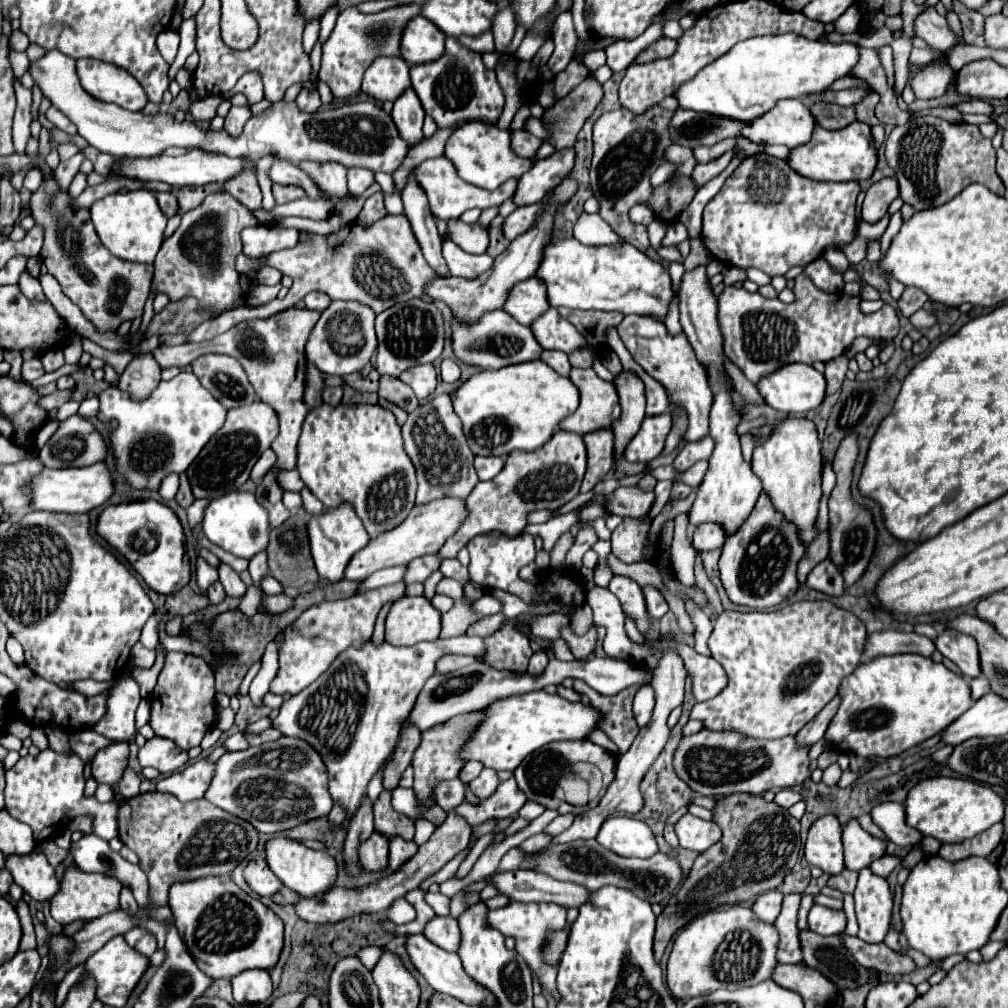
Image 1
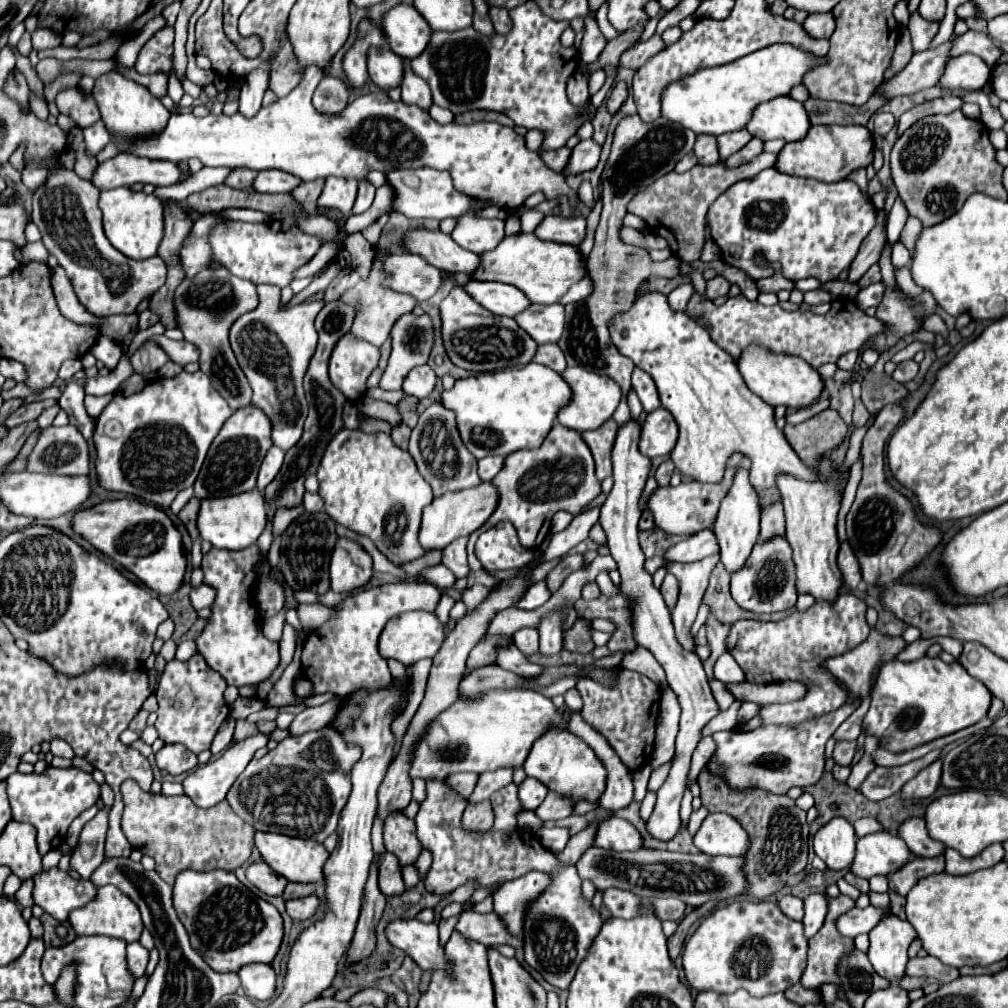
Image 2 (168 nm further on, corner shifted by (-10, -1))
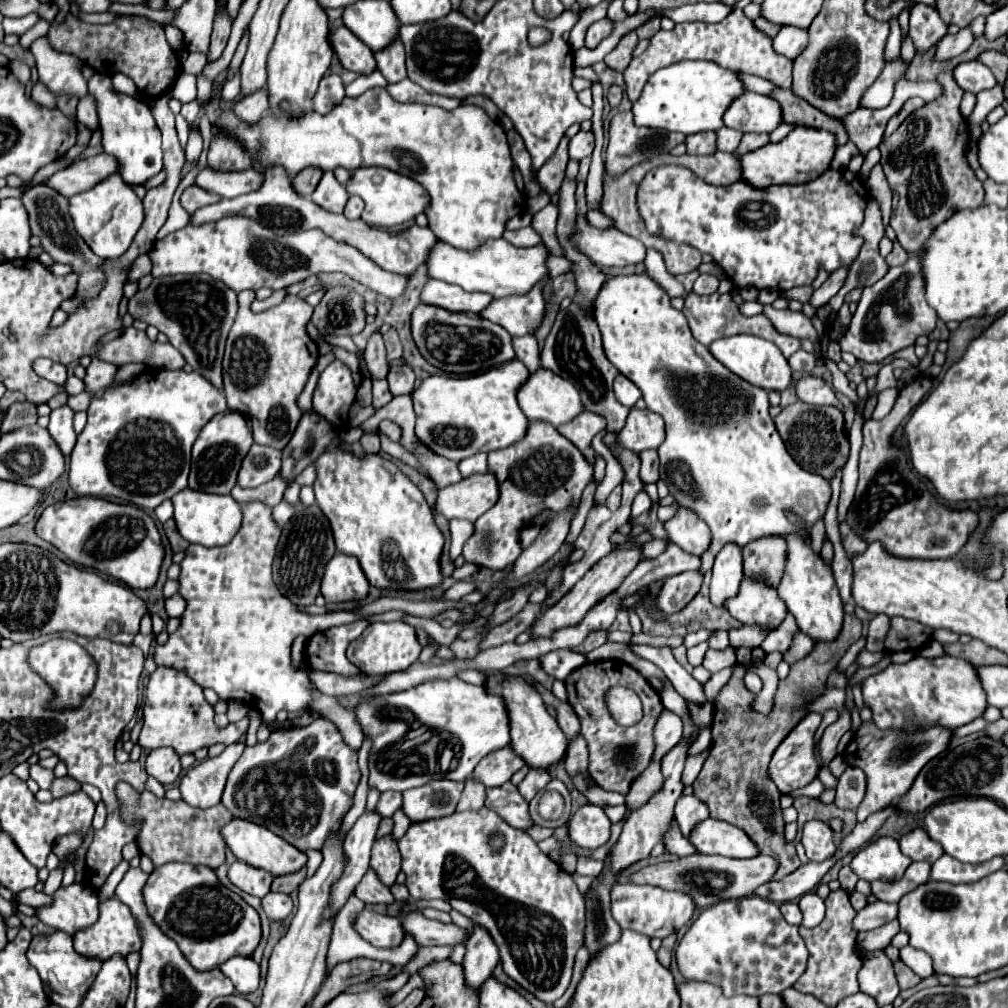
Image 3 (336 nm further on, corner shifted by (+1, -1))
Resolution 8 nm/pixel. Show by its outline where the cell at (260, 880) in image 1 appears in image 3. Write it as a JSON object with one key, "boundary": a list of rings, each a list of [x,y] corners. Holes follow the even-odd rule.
{"boundary":[[[234,862],[228,870],[228,878],[234,886],[238,886],[240,890],[254,894],[258,898],[264,898],[270,892],[270,884],[274,880],[274,876],[268,874],[266,870],[248,866],[244,862]]]}

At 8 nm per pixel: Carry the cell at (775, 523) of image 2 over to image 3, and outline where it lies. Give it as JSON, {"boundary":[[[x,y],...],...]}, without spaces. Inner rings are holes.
{"boundary":[[[764,536],[748,542],[742,548],[744,574],[764,574],[768,584],[776,588],[776,582],[780,582],[780,574],[784,572],[784,552],[786,542],[780,536]]]}

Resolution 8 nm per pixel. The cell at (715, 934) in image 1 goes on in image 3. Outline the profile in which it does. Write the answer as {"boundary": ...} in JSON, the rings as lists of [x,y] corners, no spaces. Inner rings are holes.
{"boundary":[[[756,894],[738,898],[738,900],[724,900],[720,904],[714,904],[706,908],[690,926],[690,930],[684,934],[684,938],[678,942],[676,948],[676,962],[678,970],[686,980],[694,982],[710,982],[714,986],[720,986],[724,994],[780,994],[782,990],[790,988],[806,970],[808,950],[804,946],[802,936],[798,934],[798,926],[792,926],[784,922],[778,904],[760,898]]]}

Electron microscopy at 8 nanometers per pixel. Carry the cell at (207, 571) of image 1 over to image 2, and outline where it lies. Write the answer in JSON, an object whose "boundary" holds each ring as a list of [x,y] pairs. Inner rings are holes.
{"boundary":[[[201,584],[199,588],[193,588],[191,594],[189,594],[189,600],[191,600],[191,606],[195,610],[201,610],[201,608],[209,608],[215,600],[215,590],[211,586],[205,586]]]}

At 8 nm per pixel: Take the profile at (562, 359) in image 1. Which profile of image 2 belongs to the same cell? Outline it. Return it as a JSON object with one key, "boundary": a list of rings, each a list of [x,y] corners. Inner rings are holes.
{"boundary":[[[539,344],[539,350],[535,352],[533,362],[543,364],[543,366],[555,370],[555,372],[563,372],[567,368],[565,356],[563,356],[563,352],[559,350],[557,344]]]}

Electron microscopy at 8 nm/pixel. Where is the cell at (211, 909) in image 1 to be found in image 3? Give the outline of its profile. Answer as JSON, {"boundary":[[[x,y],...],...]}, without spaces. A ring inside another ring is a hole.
{"boundary":[[[172,862],[154,868],[144,886],[144,900],[160,930],[178,944],[196,970],[214,970],[232,956],[252,956],[262,938],[258,912],[226,888],[208,866]]]}

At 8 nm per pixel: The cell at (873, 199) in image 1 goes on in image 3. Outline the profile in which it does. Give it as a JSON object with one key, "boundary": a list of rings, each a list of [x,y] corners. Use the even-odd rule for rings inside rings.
{"boundary":[[[840,268],[840,270],[836,270],[836,272],[832,272],[832,274],[828,276],[828,280],[812,294],[810,304],[812,304],[814,308],[824,306],[824,304],[826,304],[842,286],[844,286],[846,276],[848,276],[848,270],[850,270],[850,268]]]}

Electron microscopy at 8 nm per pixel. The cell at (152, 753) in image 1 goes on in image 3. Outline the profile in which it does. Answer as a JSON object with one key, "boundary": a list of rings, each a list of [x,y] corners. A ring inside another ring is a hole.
{"boundary":[[[156,748],[146,758],[146,772],[162,784],[172,784],[180,776],[180,756],[172,748]]]}

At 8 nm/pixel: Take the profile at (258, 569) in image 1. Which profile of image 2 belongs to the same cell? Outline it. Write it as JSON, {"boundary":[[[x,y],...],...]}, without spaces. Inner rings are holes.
{"boundary":[[[299,504],[295,508],[279,508],[277,514],[275,514],[275,518],[273,518],[273,536],[281,534],[303,510],[305,510],[303,504]]]}

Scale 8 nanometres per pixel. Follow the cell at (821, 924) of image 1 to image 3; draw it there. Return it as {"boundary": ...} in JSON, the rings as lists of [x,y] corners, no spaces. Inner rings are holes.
{"boundary":[[[876,900],[856,912],[856,916],[852,920],[852,928],[854,930],[874,930],[894,918],[896,918],[896,904]]]}

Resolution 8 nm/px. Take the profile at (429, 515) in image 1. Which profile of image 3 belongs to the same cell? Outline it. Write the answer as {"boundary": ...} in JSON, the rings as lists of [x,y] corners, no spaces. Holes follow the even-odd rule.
{"boundary":[[[474,474],[460,480],[458,484],[438,490],[432,512],[442,514],[446,520],[460,518],[476,522],[484,512],[488,512],[498,500],[498,482],[494,474]]]}

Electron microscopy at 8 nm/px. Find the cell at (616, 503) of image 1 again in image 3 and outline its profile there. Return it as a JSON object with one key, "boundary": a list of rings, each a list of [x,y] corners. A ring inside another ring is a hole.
{"boundary":[[[676,506],[676,514],[664,522],[664,530],[668,534],[668,540],[678,544],[680,548],[700,556],[710,542],[710,530],[704,524],[704,520],[698,518],[694,510],[688,510],[686,506]]]}

